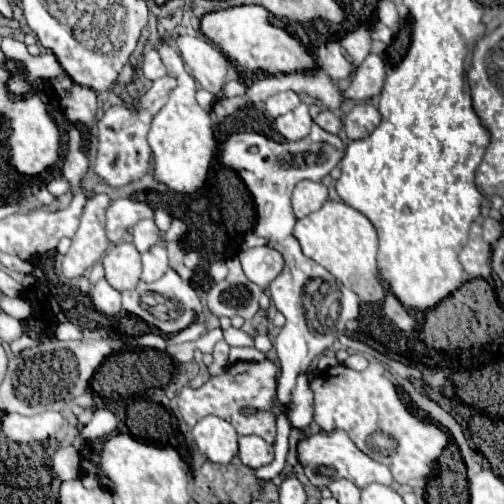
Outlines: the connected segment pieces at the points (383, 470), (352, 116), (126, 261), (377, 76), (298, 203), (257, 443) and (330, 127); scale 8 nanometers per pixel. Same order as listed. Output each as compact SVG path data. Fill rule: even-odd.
M342 430L308 434L304 440L300 440L298 454L300 454L300 462L304 466L304 472L306 472L308 480L314 486L328 486L336 478L350 480L358 488L364 488L364 486L368 486L372 482L378 482L378 484L384 484L384 486L396 486L396 482L394 482L388 466L384 466L380 462L374 462L364 452L360 452L354 446L354 442L348 438L348 434L342 432Z
M356 104L344 118L344 128L350 140L366 138L378 124L380 112L374 104Z
M130 242L114 244L106 252L102 264L106 280L112 288L116 288L118 292L136 288L142 274L142 262L140 262L140 252L134 248L134 244Z
M370 54L356 70L352 84L344 90L348 100L368 100L380 94L386 78L386 58L382 54Z
M304 180L296 186L296 190L292 194L292 210L294 210L296 218L304 218L304 216L316 212L326 200L328 200L328 190L324 184Z
M242 436L238 456L246 466L256 470L274 460L274 448L268 442L264 442L260 436Z
M322 110L316 120L314 120L320 128L324 128L326 132L332 132L332 134L338 134L340 128L342 128L342 122L340 122L340 116L336 116L332 110Z

